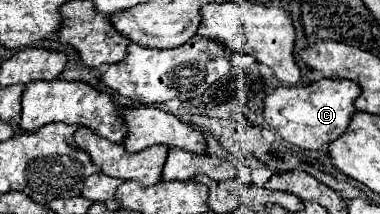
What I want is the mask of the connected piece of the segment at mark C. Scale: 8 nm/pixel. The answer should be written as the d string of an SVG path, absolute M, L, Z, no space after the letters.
M322 78L308 86L278 86L264 98L264 120L290 144L306 150L326 150L328 144L344 134L354 114L354 100L360 86L350 80Z

